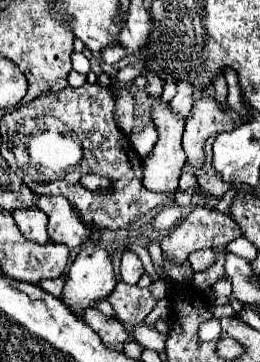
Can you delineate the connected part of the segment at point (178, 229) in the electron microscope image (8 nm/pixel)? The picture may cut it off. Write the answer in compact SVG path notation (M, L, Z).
M196 207L184 221L180 221L174 229L170 229L170 233L162 239L160 247L162 247L162 253L166 255L168 261L176 263L176 265L182 265L188 261L188 255L198 251L198 249L224 249L226 243L238 239L242 235L240 227L232 221L232 217L228 213L216 213L208 207Z

